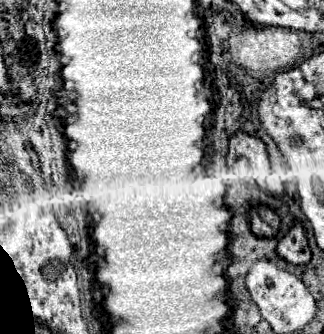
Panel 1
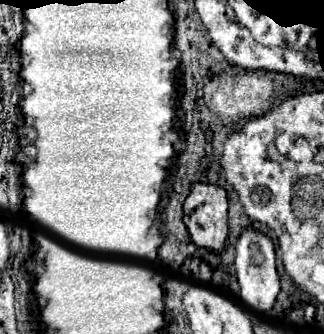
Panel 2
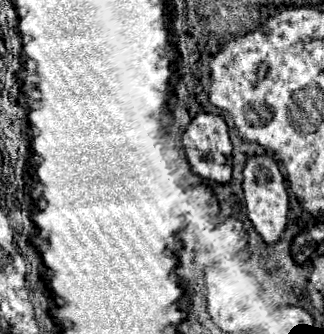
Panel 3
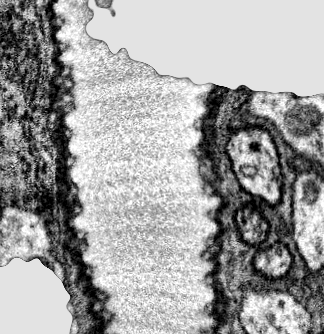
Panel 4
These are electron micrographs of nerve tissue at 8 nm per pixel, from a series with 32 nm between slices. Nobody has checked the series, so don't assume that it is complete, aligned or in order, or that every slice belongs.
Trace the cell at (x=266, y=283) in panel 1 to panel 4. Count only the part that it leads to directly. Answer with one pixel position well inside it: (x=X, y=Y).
(x=270, y=317)

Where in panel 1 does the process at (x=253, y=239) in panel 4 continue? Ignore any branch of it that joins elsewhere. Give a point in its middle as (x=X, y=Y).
(x=264, y=222)

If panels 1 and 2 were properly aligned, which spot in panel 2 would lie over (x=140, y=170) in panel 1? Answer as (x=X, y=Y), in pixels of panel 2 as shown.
(x=94, y=215)

